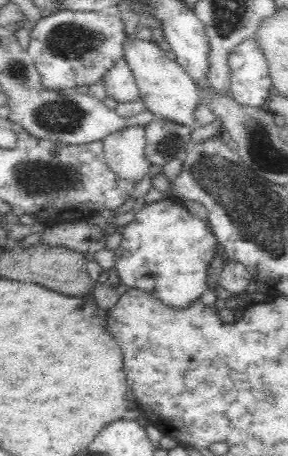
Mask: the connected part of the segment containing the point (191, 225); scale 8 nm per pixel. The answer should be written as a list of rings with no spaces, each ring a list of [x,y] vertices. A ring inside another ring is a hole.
[[[164,197],[159,201],[144,203],[121,235],[123,239],[119,247],[113,250],[121,289],[136,289],[148,293],[173,311],[185,311],[200,301],[199,297],[209,289],[207,285],[209,265],[222,258],[221,245],[210,223],[193,216],[183,202],[175,198]]]

